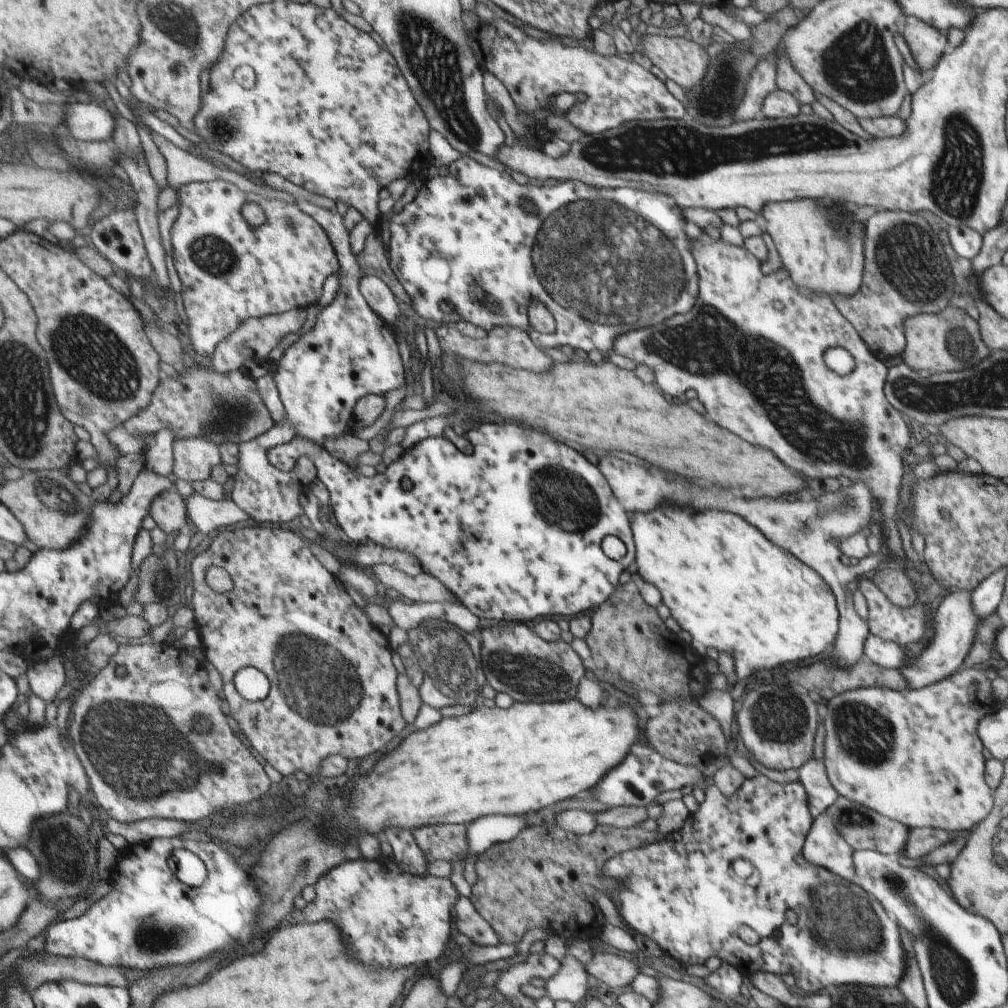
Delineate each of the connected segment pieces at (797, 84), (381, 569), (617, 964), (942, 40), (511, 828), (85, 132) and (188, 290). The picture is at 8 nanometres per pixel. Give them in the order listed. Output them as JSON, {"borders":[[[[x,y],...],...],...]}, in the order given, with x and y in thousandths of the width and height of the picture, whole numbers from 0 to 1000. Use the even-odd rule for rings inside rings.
{"borders":[[[[775,53],[771,58],[771,74],[769,75],[769,88],[780,90],[790,95],[795,103],[805,103],[809,99],[806,87],[792,73],[792,70],[784,63],[784,61]]],[[[384,560],[370,561],[369,565],[375,577],[375,583],[381,579],[381,583],[391,585],[405,595],[422,598],[448,596],[453,600],[458,600],[442,580],[422,567],[411,572],[398,566],[395,563]]],[[[590,945],[587,954],[580,957],[585,968],[607,980],[625,980],[628,972],[637,966],[636,958],[619,948]]],[[[906,16],[898,19],[894,32],[913,69],[913,71],[908,70],[915,79],[922,74],[935,54],[938,54],[940,40],[935,32],[931,32],[930,27],[925,28],[922,23]]],[[[517,809],[486,810],[463,818],[465,851],[468,847],[478,847],[497,835],[506,835],[514,826],[524,820]]],[[[63,99],[66,118],[64,123],[76,138],[97,141],[112,137],[116,120],[106,107],[97,102]]],[[[223,179],[194,180],[183,184],[179,187],[178,198],[178,215],[170,228],[170,240],[173,242],[173,258],[182,282],[188,330],[193,347],[199,352],[212,356],[216,342],[246,317],[285,311],[294,306],[305,307],[310,302],[315,302],[321,294],[323,278],[339,266],[326,229],[299,204],[243,190]],[[244,200],[254,200],[260,204],[266,216],[262,223],[250,224],[242,216],[240,206]]]]}

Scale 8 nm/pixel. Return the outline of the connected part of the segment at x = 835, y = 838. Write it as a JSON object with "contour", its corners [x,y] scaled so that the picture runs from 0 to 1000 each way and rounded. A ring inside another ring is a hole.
{"contour":[[[817,806],[807,814],[798,839],[798,848],[802,856],[817,860],[836,872],[847,875],[850,864],[849,857],[846,855],[846,847],[846,840],[839,835],[838,831],[835,831],[833,824],[830,823],[829,815],[822,809]]]}

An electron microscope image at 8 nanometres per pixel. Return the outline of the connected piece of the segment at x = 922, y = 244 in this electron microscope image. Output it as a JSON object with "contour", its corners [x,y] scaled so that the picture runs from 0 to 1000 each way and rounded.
{"contour":[[[867,210],[859,218],[858,236],[859,260],[853,286],[845,295],[827,293],[825,297],[875,357],[894,353],[899,343],[897,319],[913,311],[930,311],[943,302],[946,275],[942,252],[938,252],[938,244],[935,243],[931,228],[923,224],[923,216],[914,211]]]}

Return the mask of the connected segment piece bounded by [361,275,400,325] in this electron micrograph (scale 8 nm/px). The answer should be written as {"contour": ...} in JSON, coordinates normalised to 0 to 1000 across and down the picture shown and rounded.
{"contour":[[[374,273],[359,274],[358,291],[363,300],[373,309],[379,315],[383,316],[388,322],[395,319],[395,297],[391,295],[387,286]]]}

